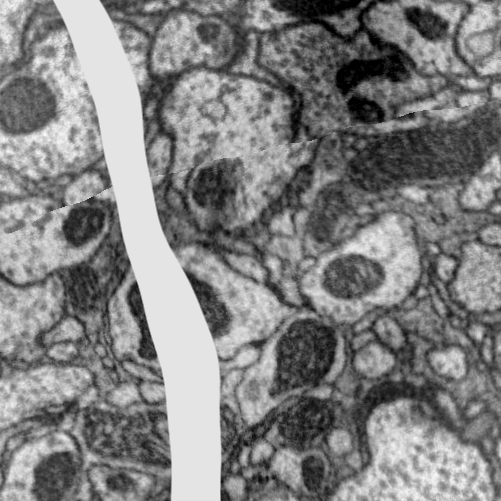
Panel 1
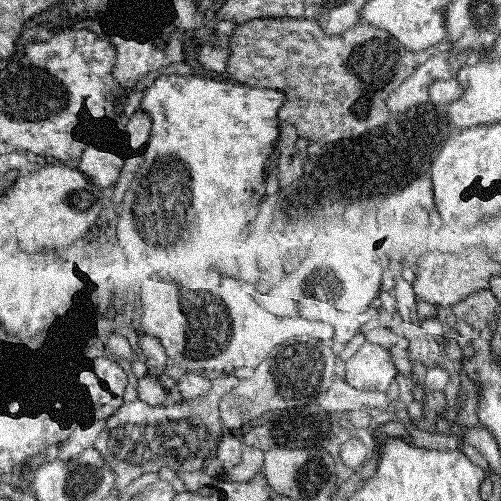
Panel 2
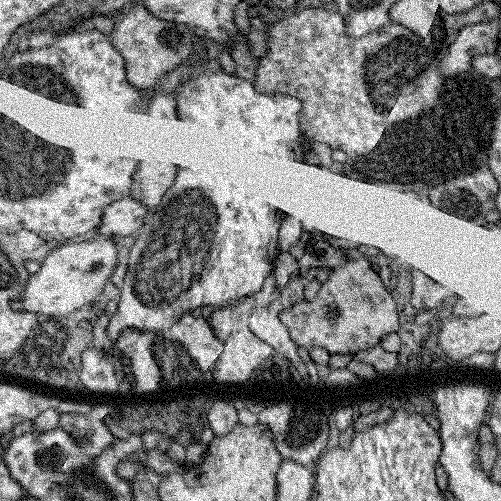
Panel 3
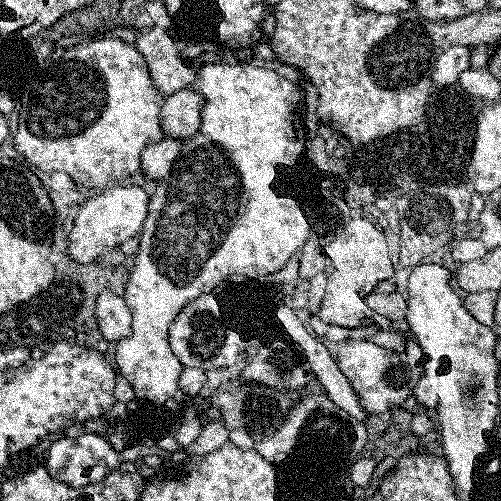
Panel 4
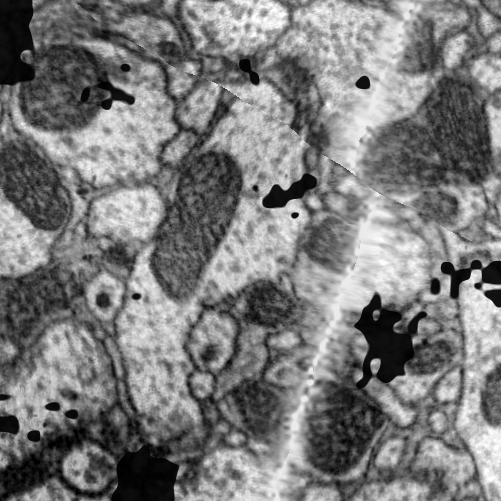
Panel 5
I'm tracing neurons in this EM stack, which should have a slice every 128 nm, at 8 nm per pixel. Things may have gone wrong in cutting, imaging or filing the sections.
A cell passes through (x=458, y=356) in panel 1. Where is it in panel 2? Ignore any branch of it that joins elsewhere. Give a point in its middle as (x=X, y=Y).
(x=437, y=379)

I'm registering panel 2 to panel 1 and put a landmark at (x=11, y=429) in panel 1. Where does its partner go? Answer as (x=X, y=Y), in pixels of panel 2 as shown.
(x=29, y=456)

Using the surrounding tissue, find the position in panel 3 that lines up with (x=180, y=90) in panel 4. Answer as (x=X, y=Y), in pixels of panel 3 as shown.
(x=160, y=77)

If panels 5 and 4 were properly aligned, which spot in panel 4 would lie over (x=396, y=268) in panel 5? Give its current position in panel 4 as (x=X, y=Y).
(x=361, y=255)

